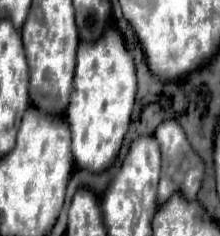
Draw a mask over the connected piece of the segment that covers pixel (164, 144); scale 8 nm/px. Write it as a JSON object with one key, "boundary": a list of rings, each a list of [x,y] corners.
{"boundary":[[[167,119],[163,121],[157,131],[155,131],[155,139],[161,147],[161,179],[159,179],[159,191],[157,191],[157,201],[159,205],[165,203],[173,193],[181,193],[183,197],[187,197],[189,201],[195,201],[195,195],[199,191],[201,179],[203,179],[203,163],[199,159],[197,153],[193,153],[193,149],[187,143],[187,137],[181,129],[181,125],[175,119]]]}

